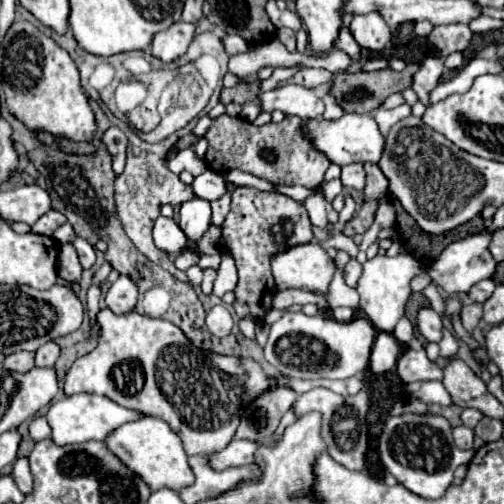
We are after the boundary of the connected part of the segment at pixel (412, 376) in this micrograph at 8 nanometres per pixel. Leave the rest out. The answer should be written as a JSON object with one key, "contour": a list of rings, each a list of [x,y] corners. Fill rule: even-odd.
{"contour":[[[408,348],[400,358],[398,358],[398,376],[402,382],[428,382],[428,380],[442,380],[442,368],[432,362],[424,348],[412,350]]]}

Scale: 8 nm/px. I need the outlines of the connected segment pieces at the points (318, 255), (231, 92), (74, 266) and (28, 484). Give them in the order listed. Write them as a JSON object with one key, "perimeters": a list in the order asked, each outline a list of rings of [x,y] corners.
{"perimeters":[[[[318,242],[298,244],[272,256],[272,272],[276,290],[302,288],[316,294],[326,294],[334,262]]],[[[254,78],[252,82],[236,84],[234,88],[222,88],[220,102],[222,102],[222,104],[230,104],[230,102],[244,104],[244,102],[252,102],[252,100],[256,100],[258,94],[260,94],[260,80]]],[[[64,244],[60,248],[60,254],[58,254],[58,274],[60,274],[60,278],[70,280],[70,282],[78,282],[80,280],[82,266],[78,262],[78,256],[76,256],[76,250],[74,250],[72,244]]],[[[18,458],[14,464],[12,464],[12,478],[16,482],[16,486],[28,494],[32,492],[32,472],[30,472],[30,464],[28,464],[28,458]]]]}

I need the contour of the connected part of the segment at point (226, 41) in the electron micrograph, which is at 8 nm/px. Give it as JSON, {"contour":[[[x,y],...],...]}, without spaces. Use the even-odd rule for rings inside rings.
{"contour":[[[222,34],[222,44],[224,44],[224,50],[232,56],[232,54],[238,54],[238,52],[246,52],[250,46],[246,44],[244,38],[236,36],[236,34]]]}

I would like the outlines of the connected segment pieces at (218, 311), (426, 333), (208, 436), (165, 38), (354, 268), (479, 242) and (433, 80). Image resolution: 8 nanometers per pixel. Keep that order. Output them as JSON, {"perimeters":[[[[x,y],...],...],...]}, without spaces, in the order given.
{"perimeters":[[[[214,306],[206,316],[208,330],[220,338],[232,330],[232,324],[234,324],[234,320],[232,320],[232,314],[228,312],[226,306]]],[[[432,308],[418,310],[418,330],[428,342],[440,342],[442,338],[442,318]]],[[[102,308],[98,322],[102,326],[100,342],[94,352],[78,358],[70,366],[64,380],[66,396],[80,392],[100,394],[124,408],[160,416],[180,436],[186,454],[214,454],[224,450],[234,438],[244,408],[278,384],[290,386],[298,394],[324,386],[336,394],[350,396],[362,388],[358,376],[344,380],[272,378],[252,358],[242,362],[236,356],[196,348],[178,326],[162,318],[140,316],[136,312],[116,316],[110,308]]],[[[176,22],[154,36],[152,56],[160,58],[162,62],[174,62],[188,50],[192,38],[194,38],[194,24]]],[[[350,258],[346,262],[346,266],[344,266],[344,280],[346,280],[348,286],[352,286],[352,288],[356,286],[356,282],[360,278],[360,268],[362,268],[362,264],[356,258]]],[[[474,234],[464,240],[452,242],[442,250],[440,258],[430,266],[428,274],[440,288],[444,288],[446,294],[468,292],[468,288],[472,288],[472,284],[476,284],[484,278],[492,278],[496,272],[496,262],[492,260],[492,256],[488,252],[488,244],[490,244],[490,236],[482,236],[482,234]]],[[[430,56],[430,58],[426,58],[426,60],[420,64],[418,72],[416,72],[414,78],[412,78],[412,86],[410,86],[410,88],[418,94],[418,98],[420,98],[426,106],[430,104],[430,102],[428,102],[428,92],[438,84],[442,72],[444,72],[444,58],[442,58],[442,56]]]]}

